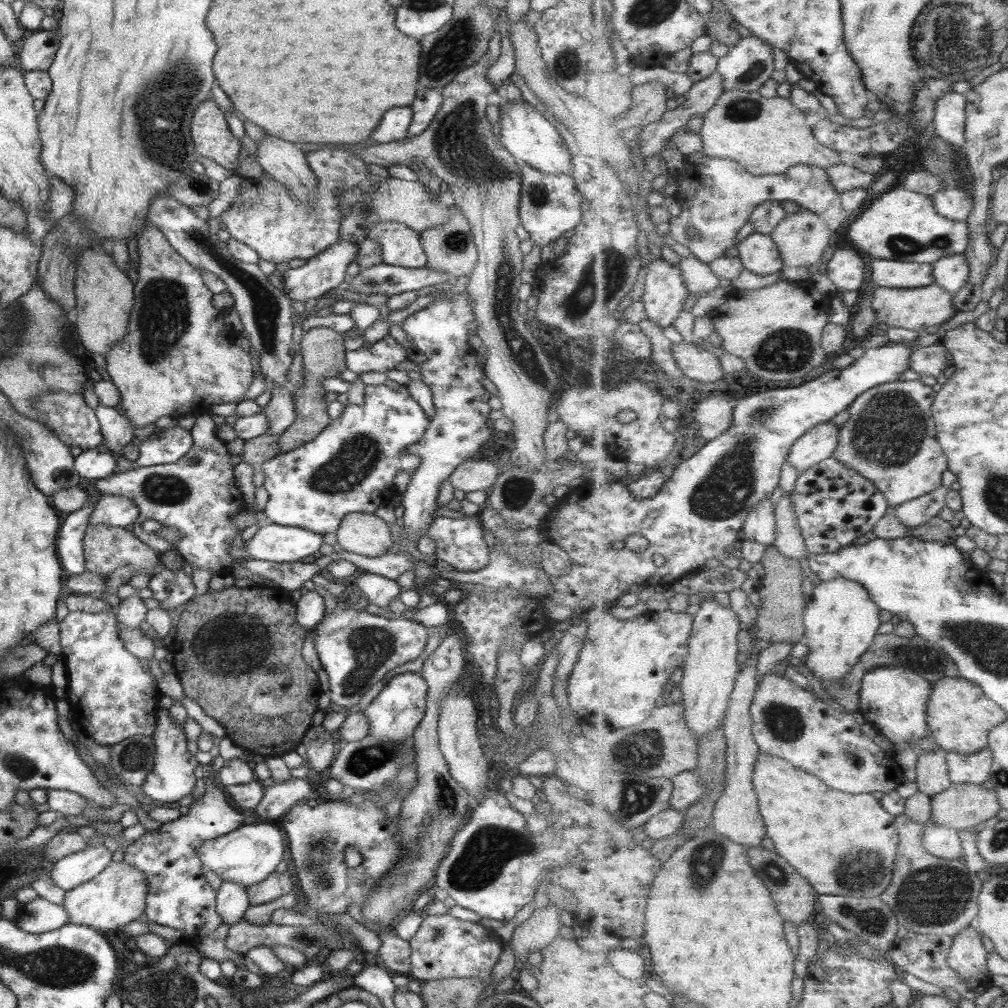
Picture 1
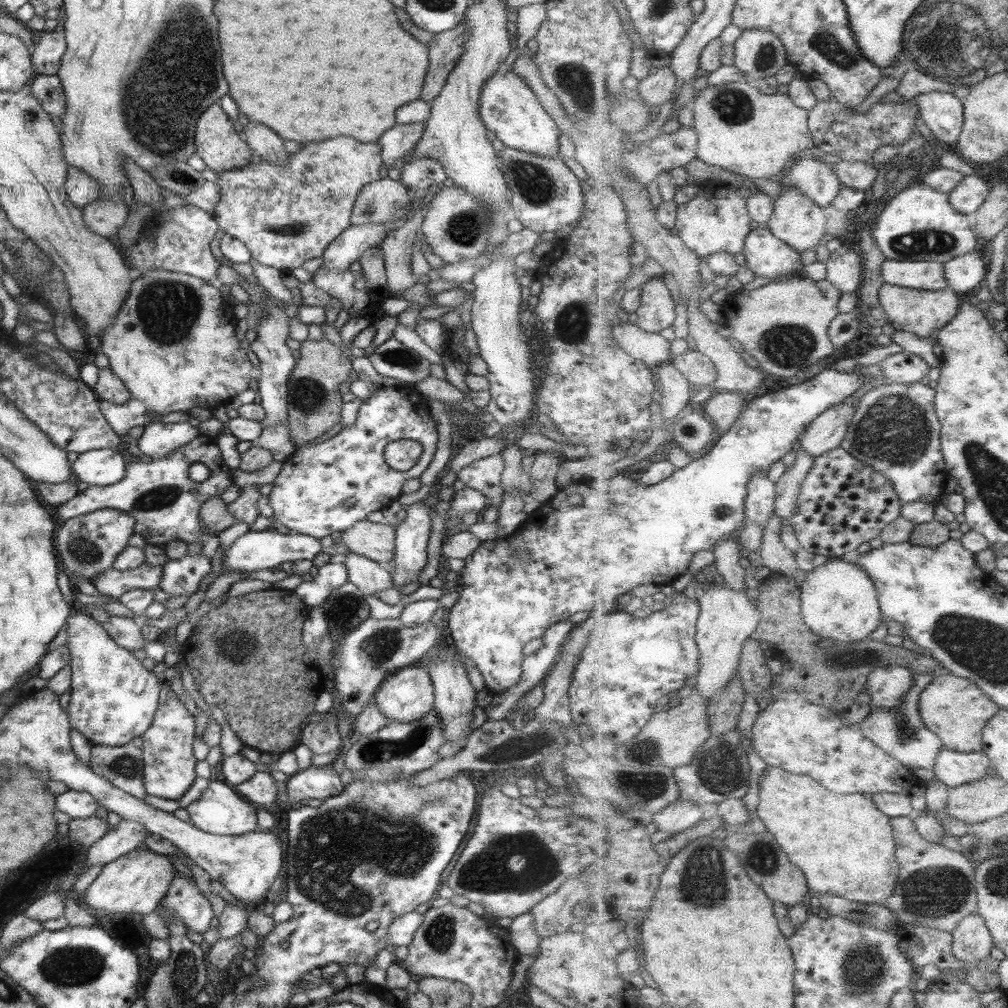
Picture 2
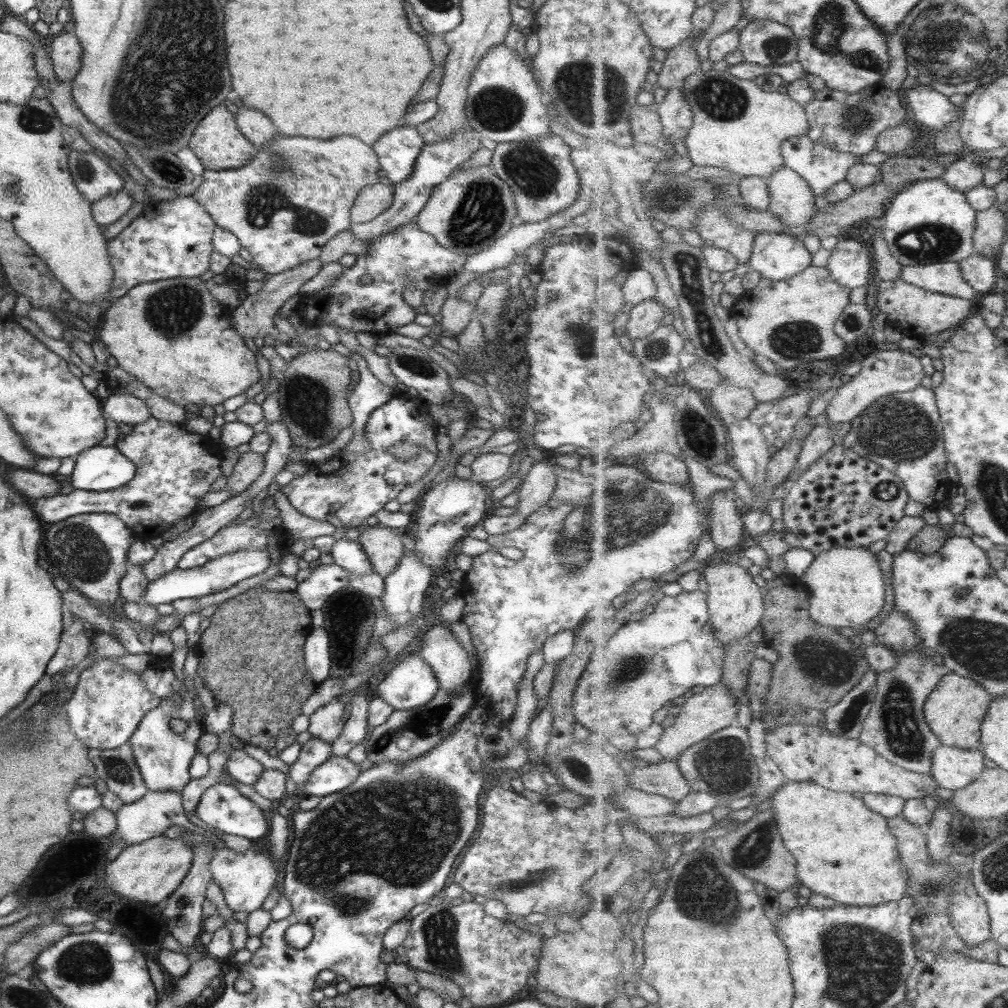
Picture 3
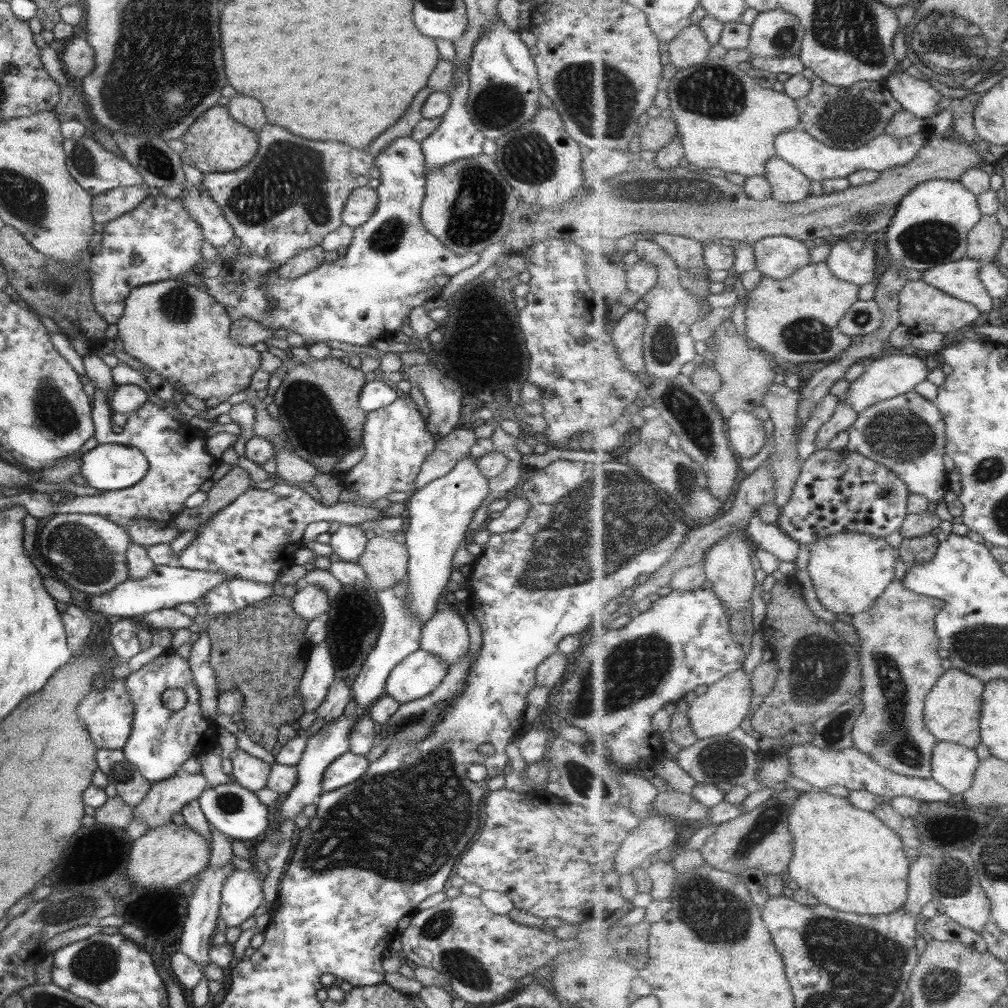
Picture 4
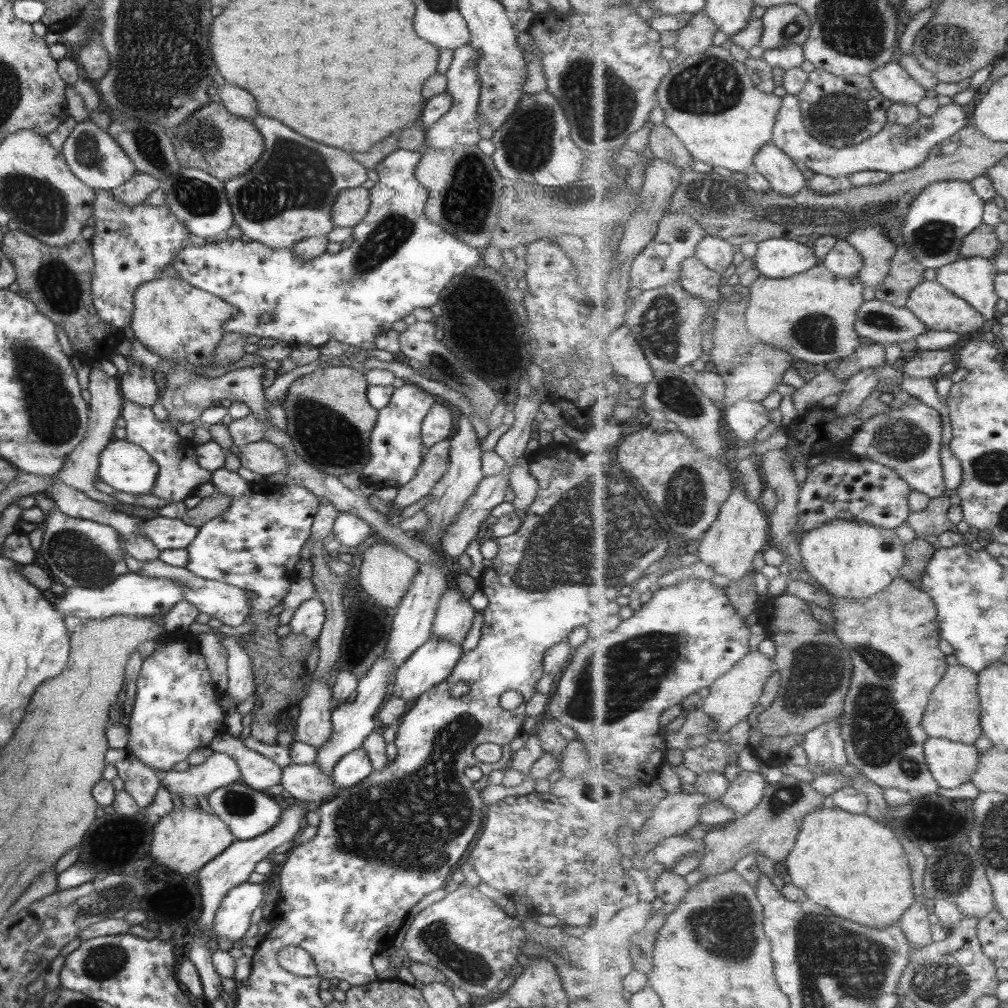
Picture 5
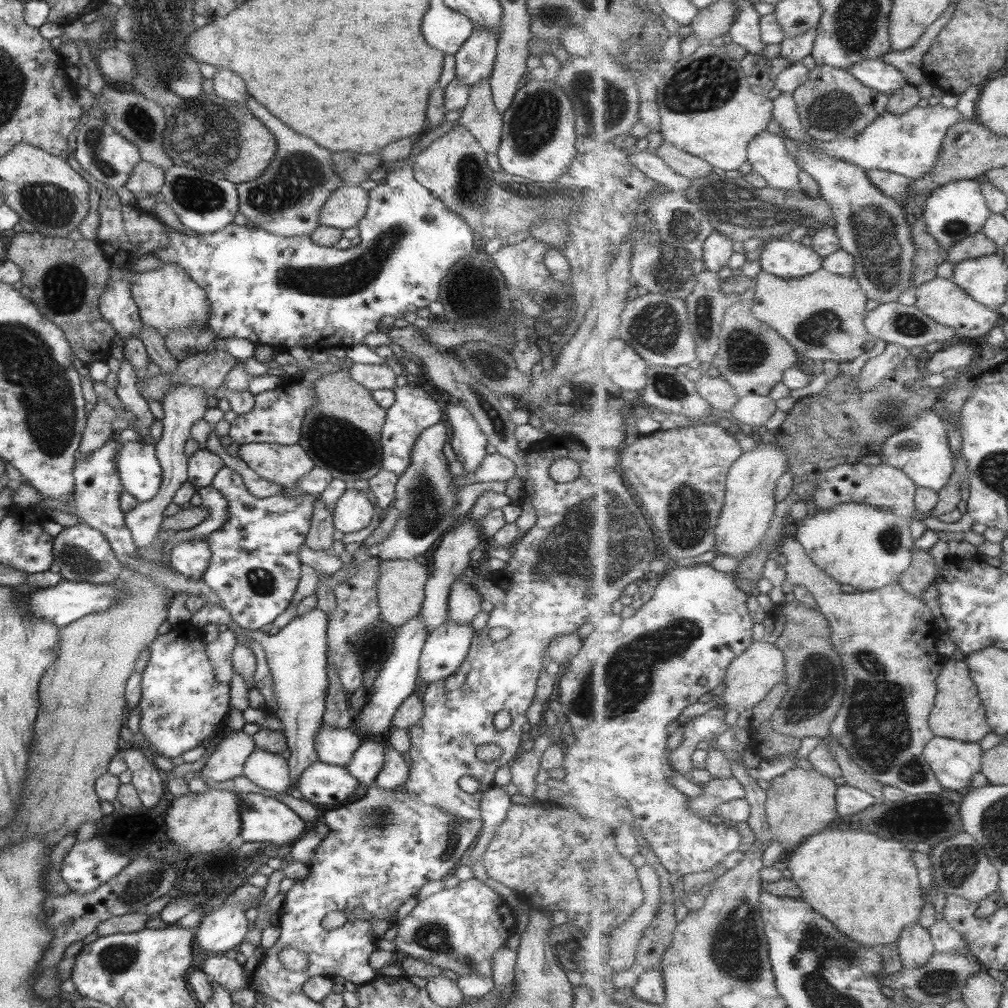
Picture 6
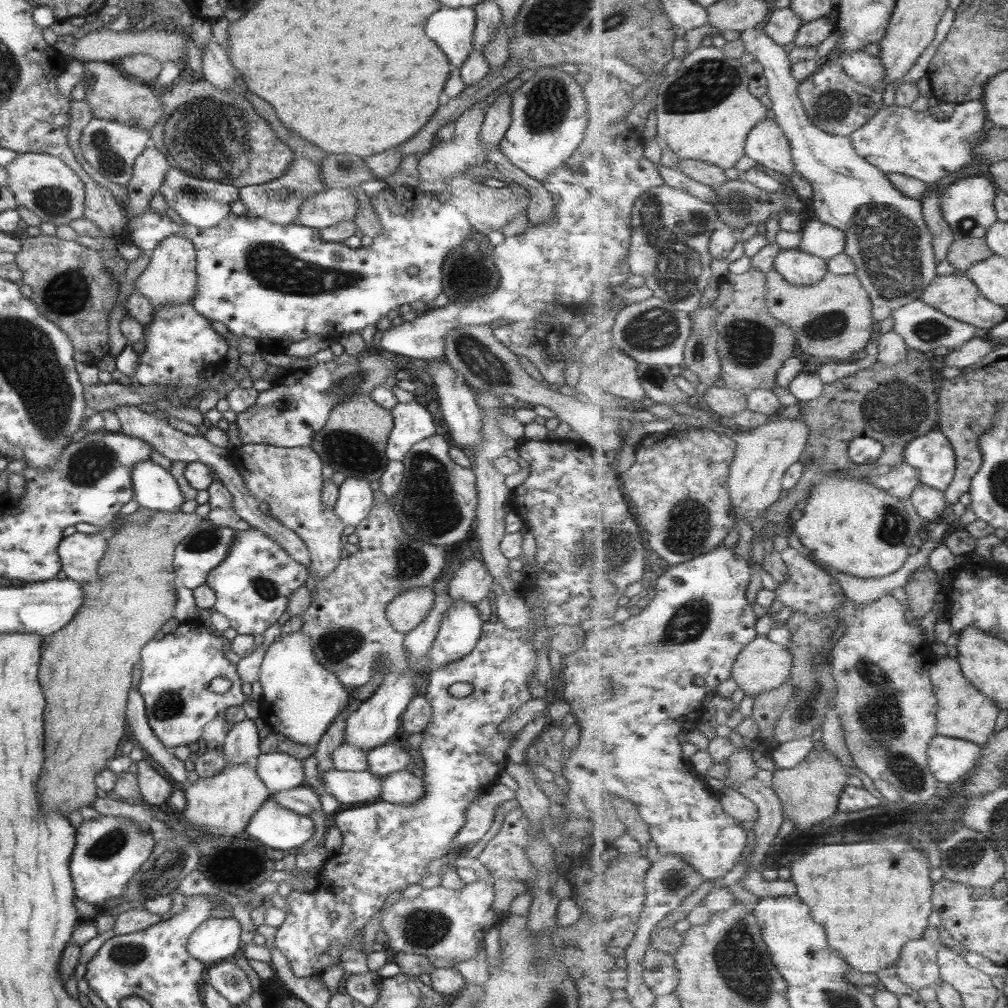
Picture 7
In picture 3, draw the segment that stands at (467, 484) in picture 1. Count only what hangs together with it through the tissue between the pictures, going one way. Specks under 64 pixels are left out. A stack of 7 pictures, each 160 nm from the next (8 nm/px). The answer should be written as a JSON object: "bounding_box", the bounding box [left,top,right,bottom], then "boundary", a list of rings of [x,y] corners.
{"bounding_box":[470,453,509,485],"boundary":[[[481,453],[470,463],[470,480],[481,484],[494,485],[508,475],[509,455],[501,453]]]}

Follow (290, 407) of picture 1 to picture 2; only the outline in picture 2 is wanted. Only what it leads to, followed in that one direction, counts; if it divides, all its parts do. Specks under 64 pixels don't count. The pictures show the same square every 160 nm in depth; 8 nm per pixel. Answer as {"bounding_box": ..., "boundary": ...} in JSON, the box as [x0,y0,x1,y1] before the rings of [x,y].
{"bounding_box":[254,421,295,462],"boundary":[[[285,421],[276,425],[267,425],[262,427],[254,444],[259,448],[271,451],[273,461],[282,462],[284,458],[289,458],[289,455],[295,450],[288,434],[289,429]]]}

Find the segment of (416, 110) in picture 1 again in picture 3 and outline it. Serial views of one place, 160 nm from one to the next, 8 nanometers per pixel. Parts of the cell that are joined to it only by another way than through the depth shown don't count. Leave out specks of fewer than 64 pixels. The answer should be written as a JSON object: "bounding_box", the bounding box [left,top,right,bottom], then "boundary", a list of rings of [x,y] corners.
{"bounding_box":[372,127,424,186],"boundary":[[[415,127],[393,128],[373,142],[372,150],[377,156],[381,170],[389,186],[409,180],[413,164],[424,146]]]}

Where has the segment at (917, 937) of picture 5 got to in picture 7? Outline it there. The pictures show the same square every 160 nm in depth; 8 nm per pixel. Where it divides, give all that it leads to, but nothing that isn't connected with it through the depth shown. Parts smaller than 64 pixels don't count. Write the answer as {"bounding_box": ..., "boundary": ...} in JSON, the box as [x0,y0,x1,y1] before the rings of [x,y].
{"bounding_box":[896,938,942,990],"boundary":[[[924,938],[904,944],[896,964],[901,982],[913,990],[934,987],[942,980],[938,963],[938,948]]]}

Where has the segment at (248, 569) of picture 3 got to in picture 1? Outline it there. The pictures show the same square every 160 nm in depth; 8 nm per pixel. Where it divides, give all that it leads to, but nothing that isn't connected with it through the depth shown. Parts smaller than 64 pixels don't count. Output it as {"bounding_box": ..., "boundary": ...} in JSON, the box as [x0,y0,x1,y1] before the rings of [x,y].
{"bounding_box":[244,523,322,562],"boundary":[[[270,523],[258,528],[253,537],[244,543],[244,550],[255,560],[295,562],[309,554],[317,556],[321,542],[322,534]]]}

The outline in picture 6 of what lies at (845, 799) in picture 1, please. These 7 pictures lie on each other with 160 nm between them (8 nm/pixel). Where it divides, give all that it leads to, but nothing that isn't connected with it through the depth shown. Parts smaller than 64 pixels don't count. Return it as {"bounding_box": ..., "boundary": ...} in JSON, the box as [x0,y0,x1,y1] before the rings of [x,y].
{"bounding_box":[787,824,925,946],"boundary":[[[831,824],[821,829],[817,834],[807,837],[794,851],[794,854],[789,858],[787,868],[792,873],[792,880],[801,888],[801,898],[807,901],[815,910],[821,910],[821,914],[825,914],[832,923],[835,922],[839,930],[853,940],[861,942],[861,944],[869,946],[879,946],[884,944],[893,944],[898,942],[901,931],[905,927],[920,922],[920,916],[924,909],[925,898],[921,892],[921,870],[917,870],[917,862],[913,862],[913,858],[909,855],[909,851],[905,850],[903,843],[897,840],[884,839],[881,834],[871,834],[868,830],[841,830],[841,828],[831,828]]]}

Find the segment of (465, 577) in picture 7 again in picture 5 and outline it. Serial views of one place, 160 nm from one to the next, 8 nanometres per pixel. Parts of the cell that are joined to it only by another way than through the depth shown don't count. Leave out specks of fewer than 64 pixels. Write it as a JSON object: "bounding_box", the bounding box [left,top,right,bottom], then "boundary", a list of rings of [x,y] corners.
{"bounding_box":[431,588,476,646],"boundary":[[[447,588],[437,604],[431,637],[460,646],[469,633],[476,613],[469,605],[468,597],[463,596],[457,588]]]}

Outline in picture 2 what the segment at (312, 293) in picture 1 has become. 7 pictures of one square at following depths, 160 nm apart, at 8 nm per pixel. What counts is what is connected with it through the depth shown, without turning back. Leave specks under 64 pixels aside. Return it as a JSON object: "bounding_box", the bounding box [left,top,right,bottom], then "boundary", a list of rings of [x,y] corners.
{"bounding_box":[316,220,396,272],"boundary":[[[392,220],[391,222],[386,222],[385,224],[362,224],[359,226],[351,226],[349,225],[341,234],[338,234],[323,250],[323,254],[321,258],[321,266],[316,272],[320,272],[320,270],[339,270],[339,271],[347,271],[349,269],[349,265],[352,262],[359,261],[365,250],[373,247],[377,241],[384,238],[383,235],[386,229],[395,222],[396,220]]]}

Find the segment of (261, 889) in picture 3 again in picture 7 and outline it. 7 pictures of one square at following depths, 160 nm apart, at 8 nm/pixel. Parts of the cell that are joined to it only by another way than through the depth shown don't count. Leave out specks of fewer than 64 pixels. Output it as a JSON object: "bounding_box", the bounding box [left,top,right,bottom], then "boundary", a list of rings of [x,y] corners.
{"bounding_box":[187,917,239,966],"boundary":[[[233,917],[208,918],[189,935],[187,952],[205,966],[233,959],[239,948],[239,932]]]}

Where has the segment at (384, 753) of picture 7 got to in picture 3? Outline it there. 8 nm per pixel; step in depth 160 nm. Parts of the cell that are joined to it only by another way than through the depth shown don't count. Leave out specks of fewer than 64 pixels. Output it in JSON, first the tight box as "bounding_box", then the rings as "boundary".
{"bounding_box":[300,756,359,796],"boundary":[[[330,756],[316,769],[313,769],[302,784],[300,795],[327,796],[347,788],[359,774],[357,764],[347,757]]]}

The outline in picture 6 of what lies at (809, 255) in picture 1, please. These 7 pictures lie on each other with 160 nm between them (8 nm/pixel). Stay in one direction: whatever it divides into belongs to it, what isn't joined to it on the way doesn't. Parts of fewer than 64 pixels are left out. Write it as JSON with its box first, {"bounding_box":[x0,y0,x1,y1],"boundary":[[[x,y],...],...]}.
{"bounding_box":[748,130,800,191],"boundary":[[[767,130],[757,135],[748,149],[752,169],[767,180],[768,187],[791,191],[800,187],[800,172],[796,158],[789,156],[785,140]]]}

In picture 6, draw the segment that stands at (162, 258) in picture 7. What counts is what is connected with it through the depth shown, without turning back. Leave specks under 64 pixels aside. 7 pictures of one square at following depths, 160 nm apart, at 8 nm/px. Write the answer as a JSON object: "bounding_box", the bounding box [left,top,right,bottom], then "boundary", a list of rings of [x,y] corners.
{"bounding_box":[130,263,210,337],"boundary":[[[173,263],[163,264],[159,269],[132,274],[130,291],[142,326],[152,328],[161,337],[172,334],[174,330],[207,325],[210,302],[206,292]]]}

